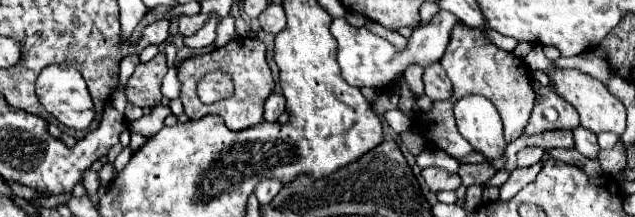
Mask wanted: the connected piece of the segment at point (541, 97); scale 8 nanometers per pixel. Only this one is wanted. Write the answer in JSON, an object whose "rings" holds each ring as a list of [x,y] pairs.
{"rings":[[[549,84],[537,90],[535,108],[523,134],[539,134],[539,132],[557,130],[557,128],[573,130],[575,126],[579,126],[579,116],[575,108],[571,108],[571,104],[567,104],[567,100],[563,100],[555,92],[555,86]]]}

